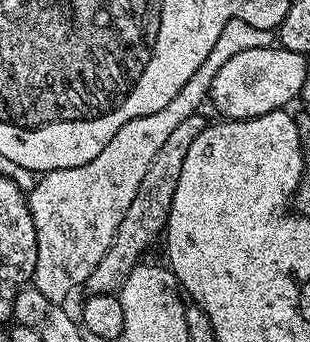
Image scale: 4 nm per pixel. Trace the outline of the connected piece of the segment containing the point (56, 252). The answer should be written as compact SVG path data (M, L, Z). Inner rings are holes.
M231 20L222 30L216 31L215 37L208 43L203 64L199 64L199 72L195 72L195 76L179 88L167 108L159 108L159 112L151 112L151 116L127 120L127 124L111 136L107 148L103 148L95 160L79 164L79 168L48 171L42 182L34 184L33 191L30 189L27 194L37 237L32 285L43 296L61 304L76 286L84 287L87 276L95 272L95 264L103 260L103 252L111 248L111 240L115 240L119 223L123 221L131 200L135 200L135 192L139 192L139 184L151 160L155 160L155 152L159 152L178 124L183 124L187 116L198 113L201 105L206 105L211 80L215 80L219 68L223 68L223 64L239 52L272 46L274 42L274 31L255 28L247 24L247 20Z

